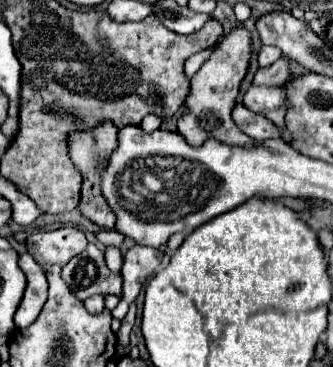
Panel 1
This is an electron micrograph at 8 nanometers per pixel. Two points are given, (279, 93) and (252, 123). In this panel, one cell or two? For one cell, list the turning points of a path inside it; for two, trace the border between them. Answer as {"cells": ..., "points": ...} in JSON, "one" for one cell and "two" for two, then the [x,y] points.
{"cells":"two","points":[[243,103],[249,110],[262,114],[265,118],[271,120],[283,133]]}

